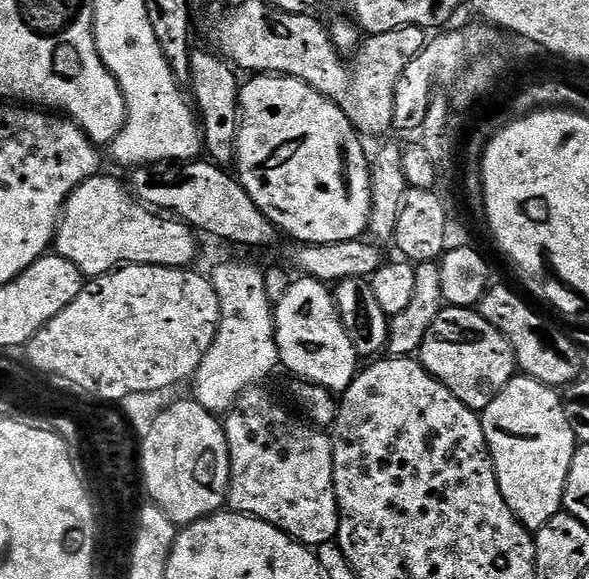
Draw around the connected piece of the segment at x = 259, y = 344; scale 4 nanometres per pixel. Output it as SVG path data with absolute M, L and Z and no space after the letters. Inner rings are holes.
M220 263L213 271L210 278L214 289L218 293L218 305L220 306L220 324L218 333L214 337L214 345L202 357L202 365L198 365L195 375L190 380L191 398L202 409L206 409L217 417L223 416L232 410L232 406L238 401L242 392L263 384L264 378L271 373L275 367L281 366L280 350L276 344L276 317L274 305L266 297L266 281L264 271L256 268L252 263Z

